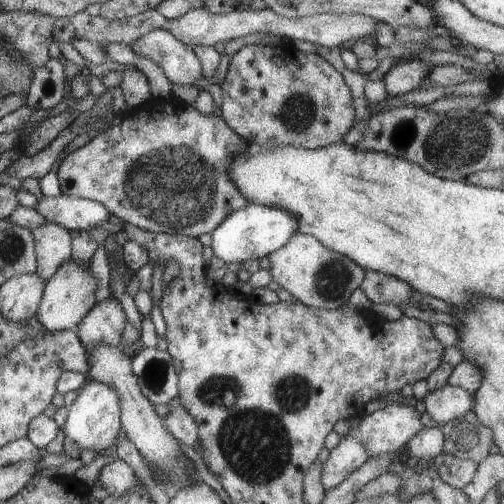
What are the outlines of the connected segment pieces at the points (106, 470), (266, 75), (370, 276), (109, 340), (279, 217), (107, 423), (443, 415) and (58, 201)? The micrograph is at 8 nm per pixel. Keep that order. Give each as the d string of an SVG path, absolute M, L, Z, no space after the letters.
M119 458L100 469L98 482L109 495L115 497L122 496L122 493L128 492L137 487L138 483L142 483L136 477L134 470Z
M247 45L241 50L238 50L232 56L230 64L227 70L224 82L221 83L220 88L222 89L222 105L221 105L221 116L228 123L228 126L237 132L248 144L260 146L262 148L281 147L286 145L296 145L297 147L304 147L307 149L317 149L325 147L334 143L344 142L344 137L355 125L356 111L354 108L354 93L348 86L348 83L343 77L343 73L338 72L332 64L327 60L324 60L318 53L307 53L300 51L292 45Z
M365 271L364 280L359 288L365 292L372 302L378 304L390 304L391 302L397 306L404 303L419 306L419 304L413 304L410 300L411 286L395 276L376 271Z
M116 297L97 302L76 326L80 342L86 352L99 344L118 346L124 326L128 324L127 314Z
M256 203L232 211L212 232L213 255L224 260L226 264L238 262L243 264L252 259L262 259L282 248L287 240L297 232L298 221L281 208L267 207Z
M90 381L86 383L79 391L76 400L69 408L69 413L67 421L63 425L63 431L65 436L71 438L76 442L77 446L81 450L92 449L94 451L102 452L112 446L116 436L118 436L121 430L121 400L119 399L119 394L116 392L115 388L110 385L100 381Z
M446 383L423 398L425 412L443 425L473 408L475 396L467 390Z
M60 193L55 197L37 199L35 209L48 223L67 228L69 231L90 230L106 222L109 212L98 201L91 201Z

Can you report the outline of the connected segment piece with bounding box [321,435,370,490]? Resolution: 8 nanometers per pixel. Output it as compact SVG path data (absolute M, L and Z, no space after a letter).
M353 435L342 437L323 465L321 481L325 490L338 486L370 458L362 441Z

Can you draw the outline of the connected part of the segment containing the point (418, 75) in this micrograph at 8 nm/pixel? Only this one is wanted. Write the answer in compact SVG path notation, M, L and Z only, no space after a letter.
M420 58L399 63L384 76L388 97L399 96L412 92L421 86L424 78L432 72L435 66Z

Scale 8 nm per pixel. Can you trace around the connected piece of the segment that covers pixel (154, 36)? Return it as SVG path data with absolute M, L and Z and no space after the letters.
M154 29L129 45L134 54L157 62L171 84L194 85L202 76L193 47L180 43L170 31Z

